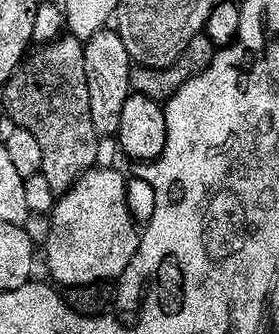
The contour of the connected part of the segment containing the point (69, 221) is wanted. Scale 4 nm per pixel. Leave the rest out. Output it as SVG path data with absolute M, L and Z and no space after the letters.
M95 168L84 174L69 193L57 200L50 214L48 273L65 290L119 282L138 251L142 233L132 222L128 181L118 172L115 168Z

